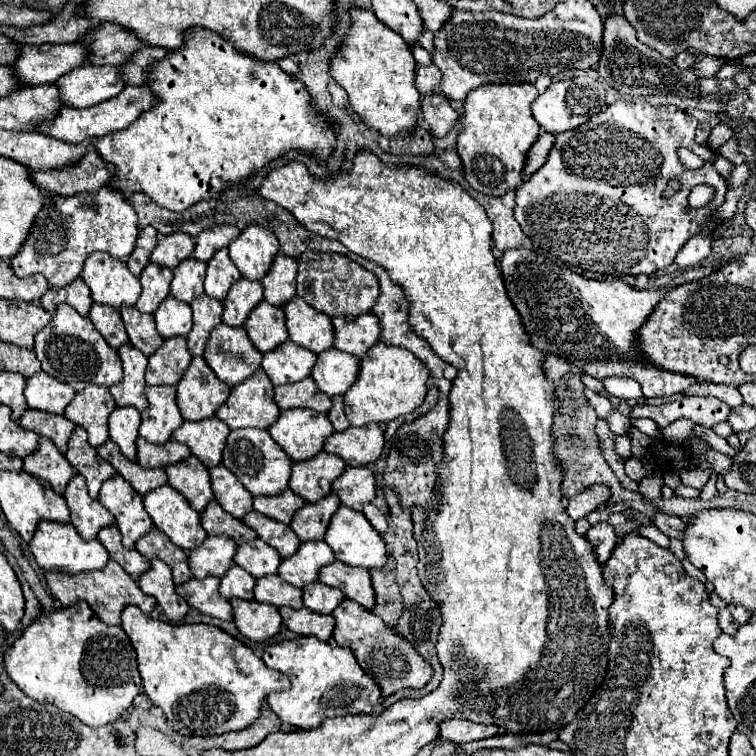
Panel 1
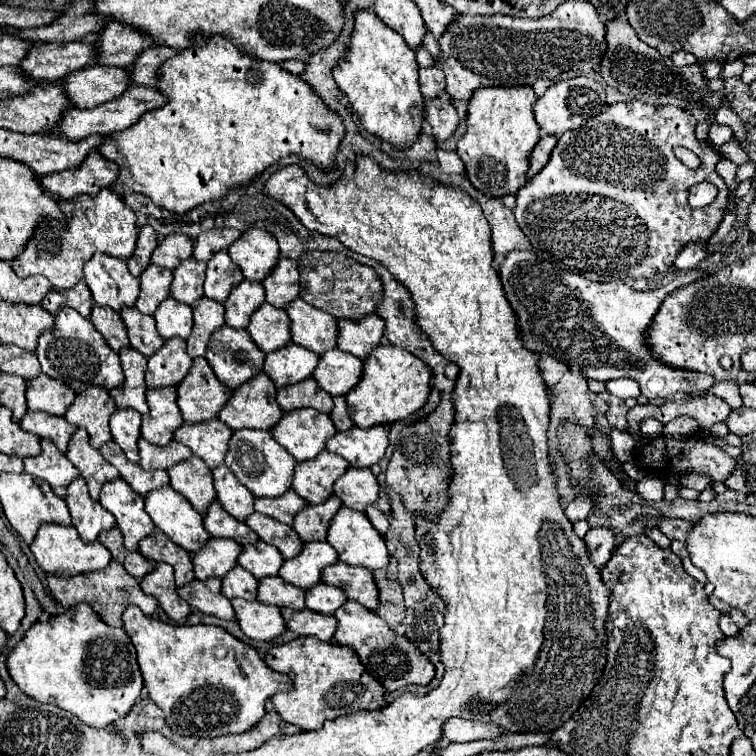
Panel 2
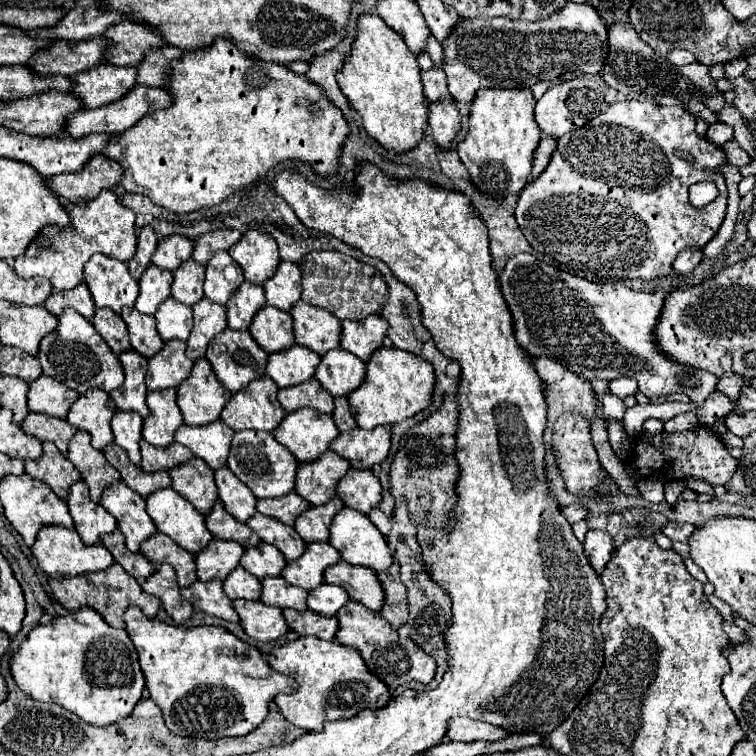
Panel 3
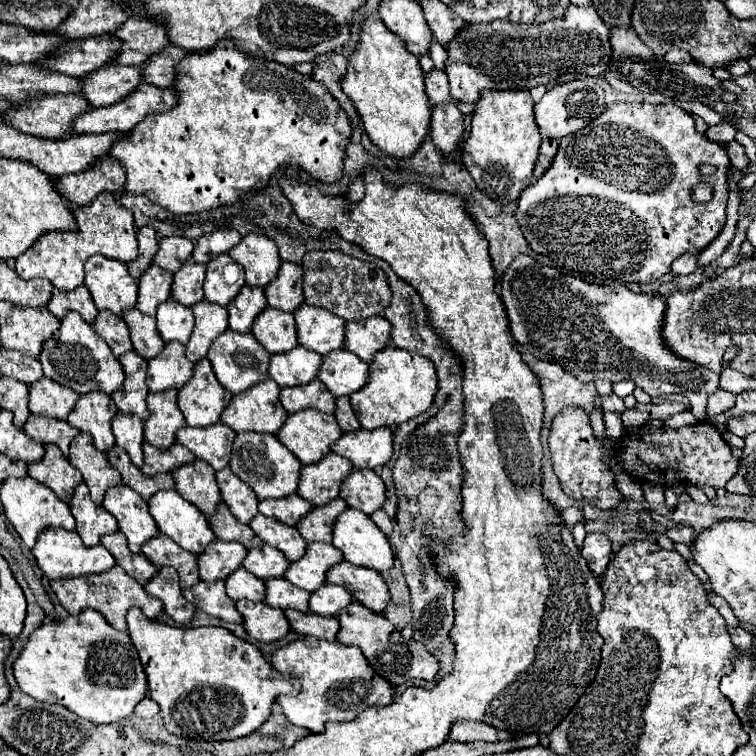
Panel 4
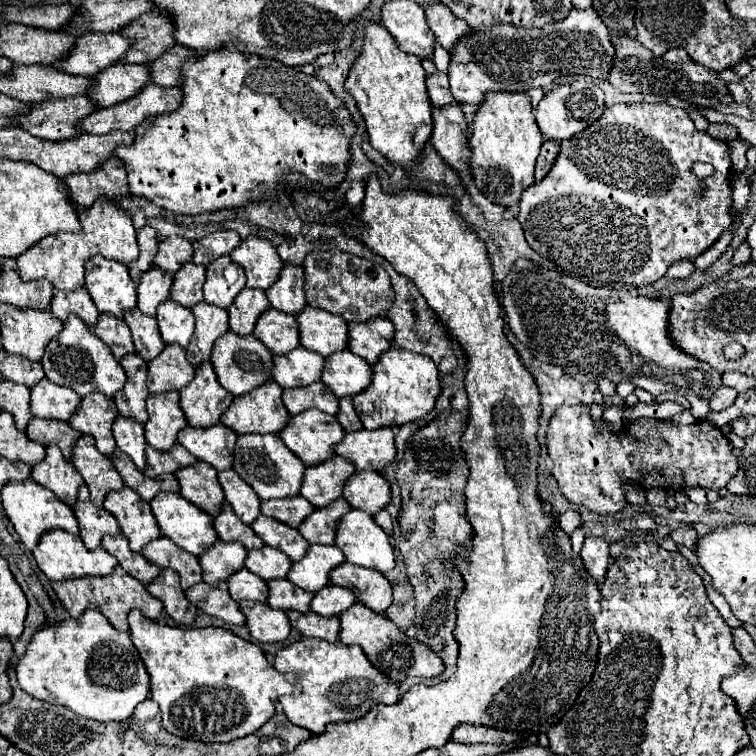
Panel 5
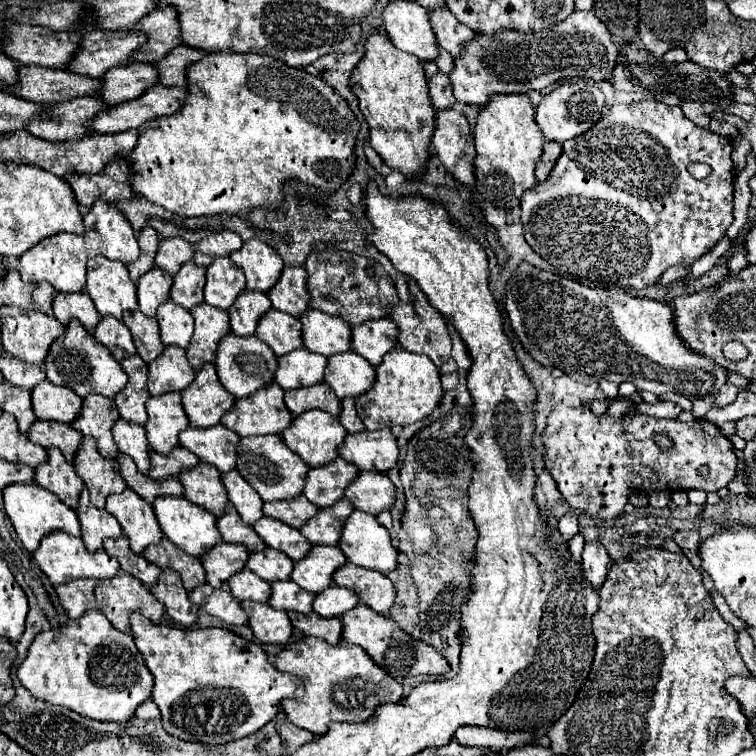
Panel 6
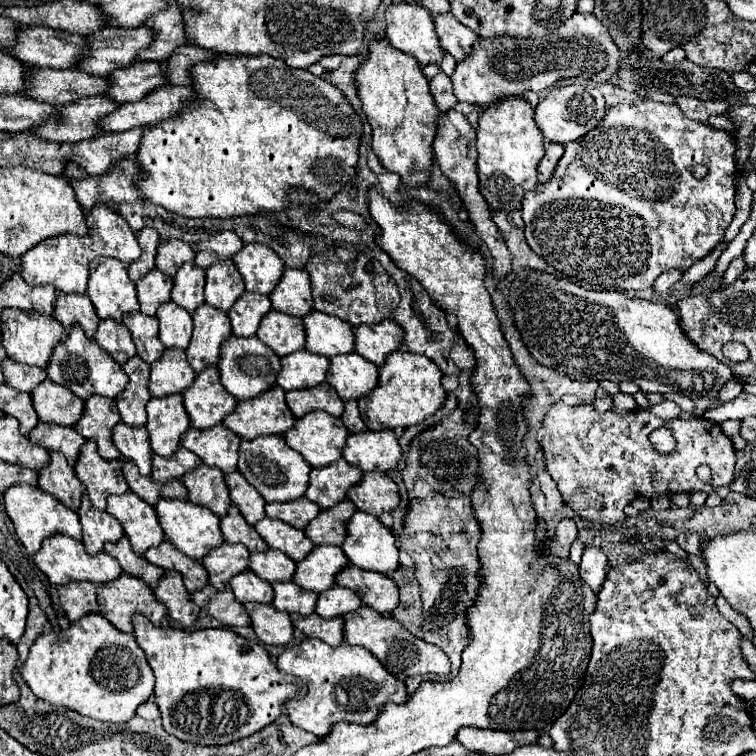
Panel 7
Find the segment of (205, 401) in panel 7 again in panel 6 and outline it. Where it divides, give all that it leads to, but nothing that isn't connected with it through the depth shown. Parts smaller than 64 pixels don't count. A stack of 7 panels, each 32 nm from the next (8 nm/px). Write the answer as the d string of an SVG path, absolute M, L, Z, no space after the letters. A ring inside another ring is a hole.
M204 364L194 382L182 392L182 406L194 428L220 424L220 418L232 410L236 398L220 384L216 366Z

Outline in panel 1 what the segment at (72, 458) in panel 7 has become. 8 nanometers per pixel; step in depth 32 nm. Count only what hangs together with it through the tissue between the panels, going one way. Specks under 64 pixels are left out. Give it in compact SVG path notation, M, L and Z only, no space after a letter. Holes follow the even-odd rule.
M26 410L22 414L22 418L18 420L18 424L24 430L32 430L40 436L50 438L62 454L66 452L66 444L70 440L70 434L76 428L64 416L56 416L56 414L48 414L48 412L40 412L40 410Z

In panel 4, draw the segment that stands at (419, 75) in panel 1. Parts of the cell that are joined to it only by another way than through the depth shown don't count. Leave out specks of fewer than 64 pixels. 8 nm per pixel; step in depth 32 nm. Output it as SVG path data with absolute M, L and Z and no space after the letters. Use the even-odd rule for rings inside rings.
M432 70L424 76L424 84L426 84L426 94L430 98L430 104L444 104L444 102L452 102L450 90L448 90L448 78L446 72L442 70Z

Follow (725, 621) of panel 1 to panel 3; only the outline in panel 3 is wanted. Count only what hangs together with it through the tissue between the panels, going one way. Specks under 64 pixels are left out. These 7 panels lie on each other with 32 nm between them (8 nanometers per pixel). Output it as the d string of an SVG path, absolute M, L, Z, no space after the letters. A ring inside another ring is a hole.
M724 622L724 632L730 636L730 640L732 640L734 644L744 644L744 642L748 640L748 634L746 634L742 628L738 628L736 624Z

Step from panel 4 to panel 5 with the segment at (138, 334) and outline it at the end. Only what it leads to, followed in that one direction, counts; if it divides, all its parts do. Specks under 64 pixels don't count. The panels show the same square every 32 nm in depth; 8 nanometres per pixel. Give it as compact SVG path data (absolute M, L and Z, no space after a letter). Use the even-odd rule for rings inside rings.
M136 308L136 310L124 312L124 322L128 324L128 328L132 332L136 352L142 356L142 360L150 362L164 350L164 342L158 332L156 318L146 316Z

